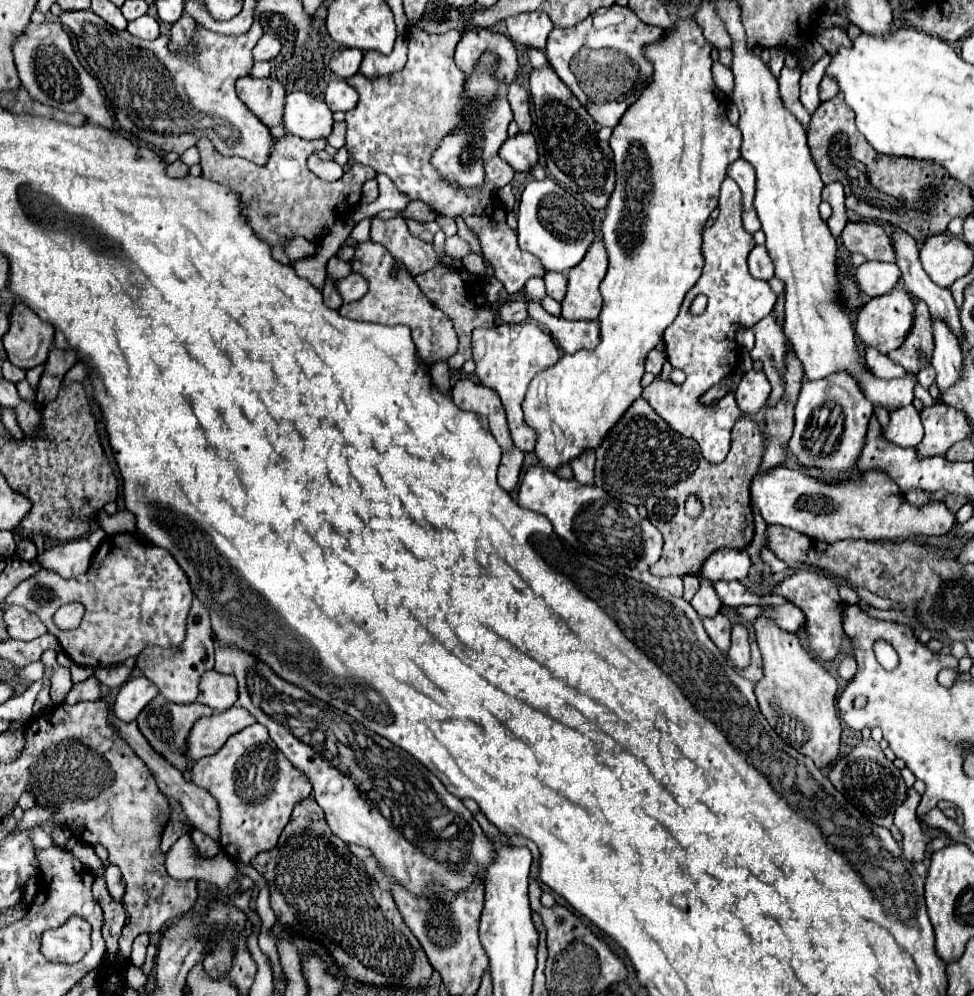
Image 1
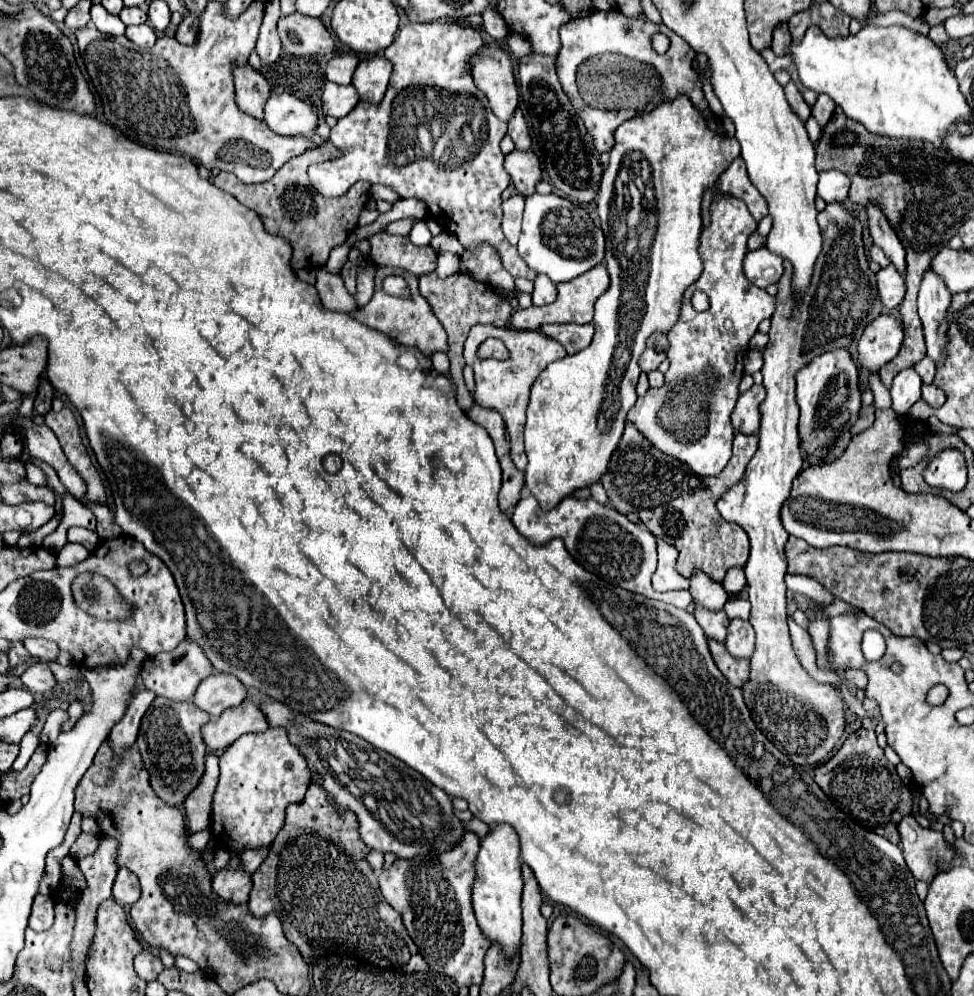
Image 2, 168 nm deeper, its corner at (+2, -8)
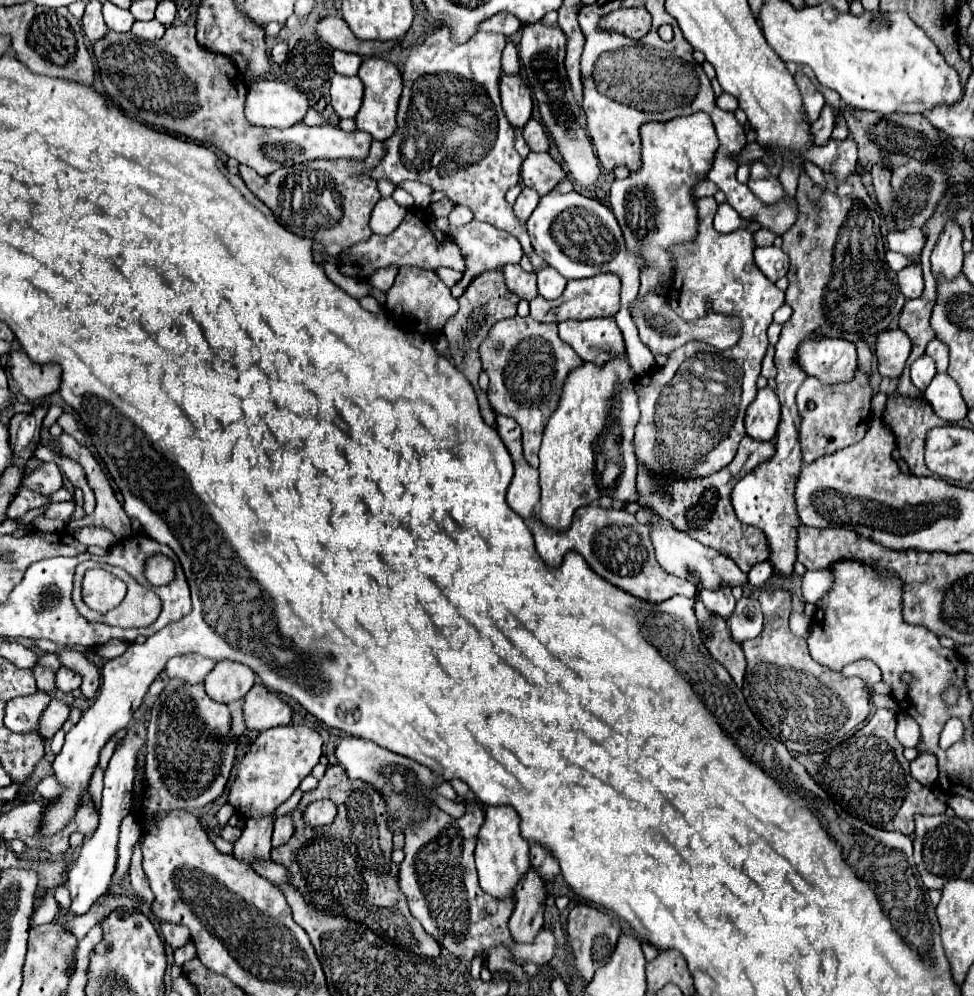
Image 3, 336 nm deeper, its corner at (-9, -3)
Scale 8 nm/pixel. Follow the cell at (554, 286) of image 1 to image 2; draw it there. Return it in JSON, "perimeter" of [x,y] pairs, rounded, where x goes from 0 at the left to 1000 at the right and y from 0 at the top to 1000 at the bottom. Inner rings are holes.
{"perimeter":[[[551,276],[549,280],[549,292],[547,292],[547,306],[562,306],[568,304],[572,298],[572,286],[560,278],[560,276]]]}

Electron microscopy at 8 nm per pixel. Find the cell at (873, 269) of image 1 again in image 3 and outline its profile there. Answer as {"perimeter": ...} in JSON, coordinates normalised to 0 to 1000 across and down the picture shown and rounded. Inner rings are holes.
{"perimeter":[[[943,265],[932,267],[928,271],[922,273],[922,285],[926,295],[930,297],[930,301],[943,299],[949,291],[949,281],[947,281],[947,269]]]}

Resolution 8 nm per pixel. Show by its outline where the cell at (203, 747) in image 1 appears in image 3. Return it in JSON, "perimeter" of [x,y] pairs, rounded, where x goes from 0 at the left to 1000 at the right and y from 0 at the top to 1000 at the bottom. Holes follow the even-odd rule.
{"perimeter":[[[261,687],[251,705],[253,729],[257,733],[275,733],[279,729],[298,727],[300,711],[269,687]]]}

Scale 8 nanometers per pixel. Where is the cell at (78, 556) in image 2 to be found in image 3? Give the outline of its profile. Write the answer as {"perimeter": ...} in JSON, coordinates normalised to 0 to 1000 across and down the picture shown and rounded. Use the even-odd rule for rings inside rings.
{"perimeter":[[[86,528],[86,530],[78,530],[76,532],[76,540],[80,544],[84,544],[86,548],[105,548],[105,550],[113,550],[117,546],[117,538],[115,534],[111,534],[105,528]]]}

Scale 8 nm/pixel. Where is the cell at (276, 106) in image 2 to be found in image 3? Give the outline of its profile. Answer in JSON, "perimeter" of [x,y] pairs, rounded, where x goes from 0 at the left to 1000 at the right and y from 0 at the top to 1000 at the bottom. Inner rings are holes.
{"perimeter":[[[275,78],[255,86],[251,114],[263,127],[296,129],[306,124],[316,108],[318,104],[308,90]]]}

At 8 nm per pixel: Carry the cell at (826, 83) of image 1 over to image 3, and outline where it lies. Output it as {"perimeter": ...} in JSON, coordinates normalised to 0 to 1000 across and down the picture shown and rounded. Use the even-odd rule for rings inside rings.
{"perimeter":[[[846,106],[842,118],[832,127],[832,135],[836,137],[836,145],[846,147],[852,141],[854,131],[856,131],[856,112],[852,106]]]}

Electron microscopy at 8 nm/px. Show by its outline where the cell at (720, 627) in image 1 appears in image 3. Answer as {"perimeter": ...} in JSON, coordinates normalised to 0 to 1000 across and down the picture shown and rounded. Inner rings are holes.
{"perimeter":[[[741,588],[735,592],[719,592],[719,602],[725,606],[727,612],[731,612],[741,620],[749,620],[756,606],[749,588]]]}

